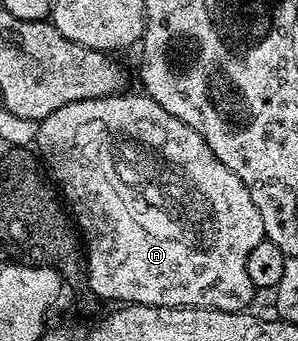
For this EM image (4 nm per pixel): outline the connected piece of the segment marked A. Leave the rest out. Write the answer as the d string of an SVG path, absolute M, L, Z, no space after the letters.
M121 93L119 95L107 95L106 97L94 97L93 99L87 99L86 101L74 101L70 105L62 105L62 109L54 109L54 113L50 113L50 117L39 120L36 128L36 138L34 143L37 148L40 146L40 151L38 150L39 158L42 160L43 166L50 172L51 178L54 180L55 186L58 188L63 202L70 208L71 218L74 220L75 226L78 228L79 234L82 236L82 246L86 252L86 258L88 260L88 288L96 294L97 299L101 301L117 299L117 304L120 305L146 305L147 307L201 307L202 309L218 309L219 311L244 311L245 309L251 308L248 306L252 303L254 288L250 281L250 273L246 273L246 257L250 257L250 252L254 250L254 245L261 243L266 236L264 233L264 226L262 225L262 213L258 213L254 201L250 198L250 189L246 189L246 185L242 185L242 181L238 181L238 177L234 177L234 173L230 173L230 169L226 169L226 165L222 165L222 161L218 161L218 157L214 157L210 145L206 145L204 138L198 133L194 133L194 129L190 129L190 125L186 125L182 121L178 121L178 117L166 113L166 109L162 109L162 105L158 105L158 101L154 101L150 96L143 93L137 93L137 95L128 94L129 93Z

